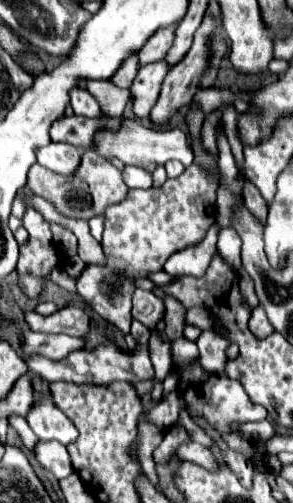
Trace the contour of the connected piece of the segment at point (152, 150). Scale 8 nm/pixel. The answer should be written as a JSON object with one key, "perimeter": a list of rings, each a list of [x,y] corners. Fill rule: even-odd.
{"perimeter":[[[125,120],[119,132],[97,134],[95,150],[97,150],[97,154],[101,154],[105,158],[119,158],[121,162],[125,162],[129,166],[137,166],[149,174],[153,174],[157,166],[163,166],[169,160],[179,160],[185,167],[193,163],[191,140],[183,130],[179,130],[179,128],[155,130],[155,128],[147,128],[147,126],[139,124],[137,120]]]}

